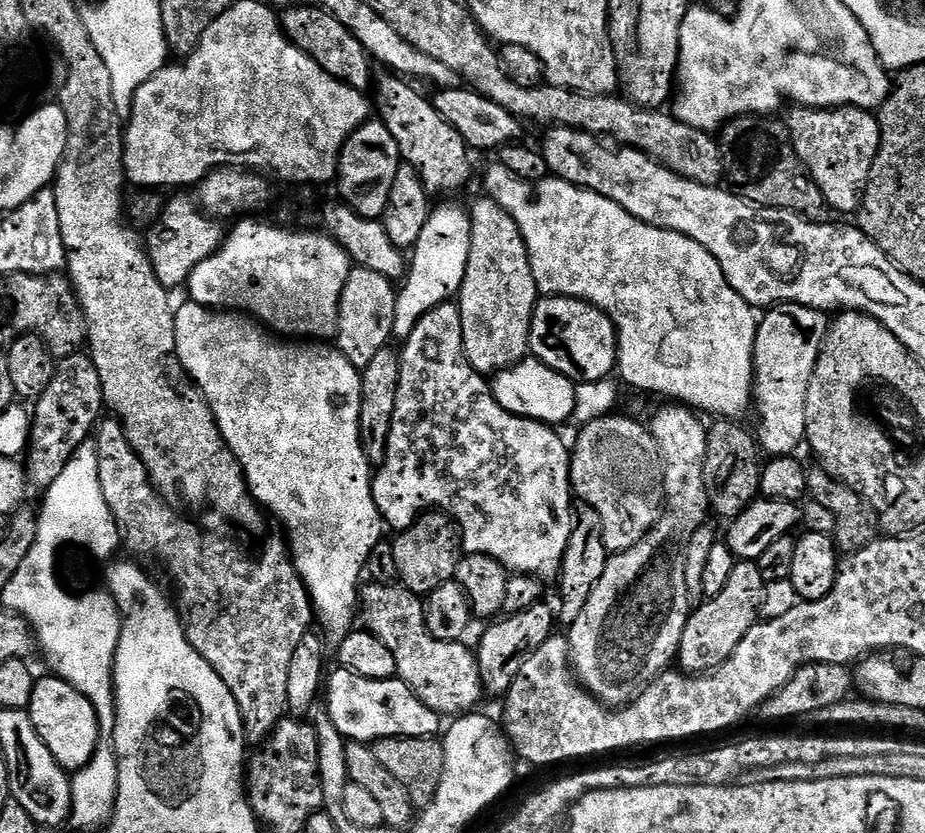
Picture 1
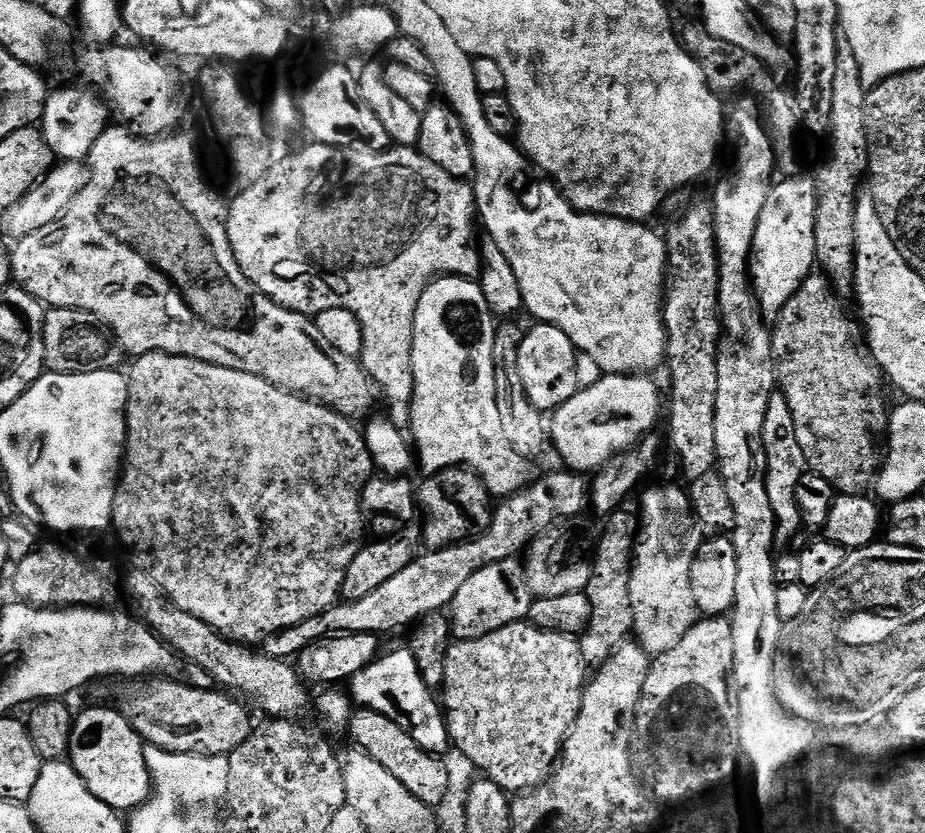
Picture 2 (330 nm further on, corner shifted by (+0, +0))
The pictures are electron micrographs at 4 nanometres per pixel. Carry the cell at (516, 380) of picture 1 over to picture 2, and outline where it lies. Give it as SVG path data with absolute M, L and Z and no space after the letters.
M644 374L630 376L601 375L600 381L589 388L581 388L550 416L550 440L554 445L554 452L564 459L563 467L577 474L592 474L601 469L607 462L615 461L621 454L627 452L651 433L656 427L656 419L662 416L662 402L660 406L660 392L656 384Z

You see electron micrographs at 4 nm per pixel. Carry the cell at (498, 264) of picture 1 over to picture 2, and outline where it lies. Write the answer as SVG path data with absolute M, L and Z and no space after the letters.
M504 322L496 329L496 397L498 398L498 414L502 414L502 426L506 430L506 438L514 442L514 448L523 456L537 458L550 448L550 428L546 423L545 413L539 412L530 402L526 390L522 386L522 378L518 374L518 350L524 341L525 329L519 328L516 322Z

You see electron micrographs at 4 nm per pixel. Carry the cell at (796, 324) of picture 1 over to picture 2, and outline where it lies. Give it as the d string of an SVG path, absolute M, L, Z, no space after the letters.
M783 394L772 395L766 410L766 422L762 426L762 438L766 446L764 485L770 494L772 509L776 514L776 543L780 546L783 546L796 531L801 531L802 521L800 507L796 505L796 491L798 490L798 482L803 478L808 468L808 458L804 447L802 442L798 442L792 409L793 405L787 396Z

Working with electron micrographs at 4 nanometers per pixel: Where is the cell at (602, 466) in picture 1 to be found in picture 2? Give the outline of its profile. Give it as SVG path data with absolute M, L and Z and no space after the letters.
M660 484L657 488L648 488L638 507L638 535L636 550L630 578L630 602L632 603L632 619L634 636L641 648L649 657L661 656L663 652L674 650L686 638L689 630L696 625L698 609L694 602L694 590L690 586L690 570L694 566L694 558L702 543L702 529L697 521L696 512L692 508L692 497L676 484Z

